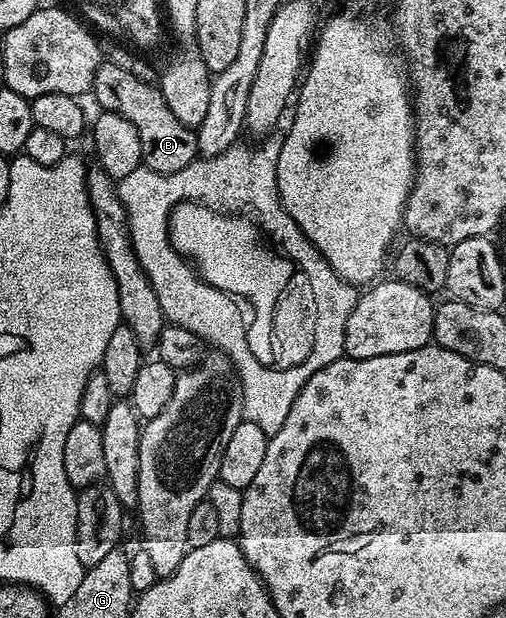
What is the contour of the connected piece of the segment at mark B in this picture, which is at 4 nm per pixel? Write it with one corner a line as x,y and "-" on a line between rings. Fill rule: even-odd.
104,62
96,69
92,96
99,103
102,111
115,111
120,117
128,117
140,133
142,146
142,166
161,175
180,173
189,163
199,158
198,136
195,128
189,127
172,113
159,88
152,83
145,83
115,65

